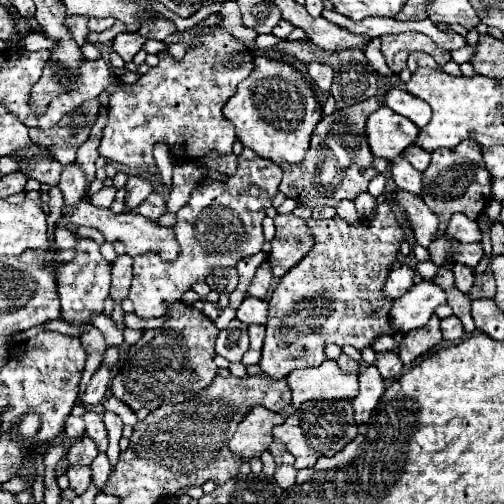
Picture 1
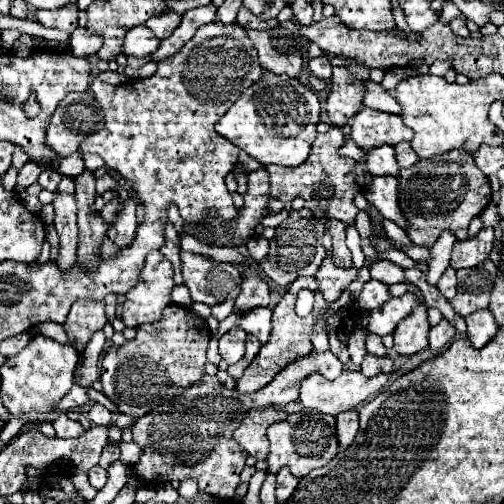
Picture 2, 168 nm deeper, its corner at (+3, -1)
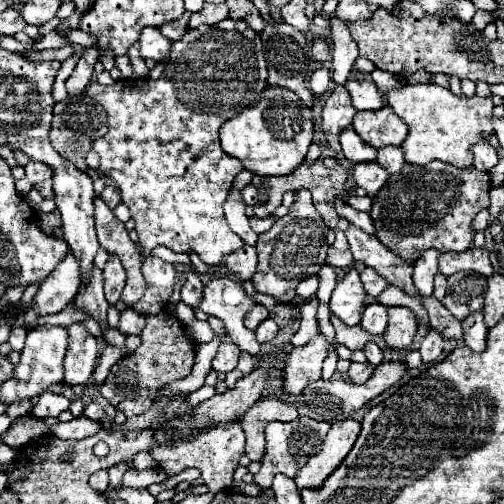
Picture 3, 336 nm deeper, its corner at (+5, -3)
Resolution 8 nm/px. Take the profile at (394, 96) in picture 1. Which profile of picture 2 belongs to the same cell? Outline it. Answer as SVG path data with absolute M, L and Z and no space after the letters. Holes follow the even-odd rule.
M367 81L365 83L365 107L375 109L375 111L385 111L385 113L401 113L401 105L397 103L395 97L391 97L381 85Z

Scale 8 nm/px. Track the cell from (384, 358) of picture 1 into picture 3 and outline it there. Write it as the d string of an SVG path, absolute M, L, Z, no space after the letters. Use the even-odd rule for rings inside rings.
M351 363L351 367L349 367L349 371L347 371L347 375L349 375L349 379L351 379L351 383L355 383L355 385L363 385L369 377L371 377L371 373L373 373L373 365L361 365L361 363Z

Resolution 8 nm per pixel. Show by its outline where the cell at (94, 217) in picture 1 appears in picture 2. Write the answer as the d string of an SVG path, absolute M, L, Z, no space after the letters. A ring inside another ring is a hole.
M179 249L179 257L181 257L181 275L185 279L185 285L191 291L193 301L201 301L213 307L215 303L221 303L225 299L235 299L239 295L241 275L233 263L219 263L219 261L213 261L211 257L189 253L183 249Z

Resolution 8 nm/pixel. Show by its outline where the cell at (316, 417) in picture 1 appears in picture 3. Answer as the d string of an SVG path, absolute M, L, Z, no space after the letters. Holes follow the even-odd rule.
M299 417L299 419L291 421L291 423L279 423L279 421L269 423L267 429L265 429L265 435L267 435L265 457L261 459L261 469L255 475L253 483L263 487L263 489L269 489L271 483L273 483L273 477L277 473L293 477L297 473L297 469L303 467L303 463L307 463L307 459L311 455L315 455L315 451L319 451L327 431L329 431L327 421L315 421L315 419L309 419L309 417Z

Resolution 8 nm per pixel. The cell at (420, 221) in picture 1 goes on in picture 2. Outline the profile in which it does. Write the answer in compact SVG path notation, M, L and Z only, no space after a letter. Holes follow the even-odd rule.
M373 177L369 183L369 191L367 191L367 199L369 203L373 203L373 207L377 207L377 211L397 223L401 229L405 229L405 215L401 213L399 207L399 181L397 177Z

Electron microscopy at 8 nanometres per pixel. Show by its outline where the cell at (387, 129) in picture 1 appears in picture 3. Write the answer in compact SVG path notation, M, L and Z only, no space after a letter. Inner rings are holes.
M387 105L379 111L357 111L353 129L365 143L375 149L385 145L401 145L407 137L407 125Z

